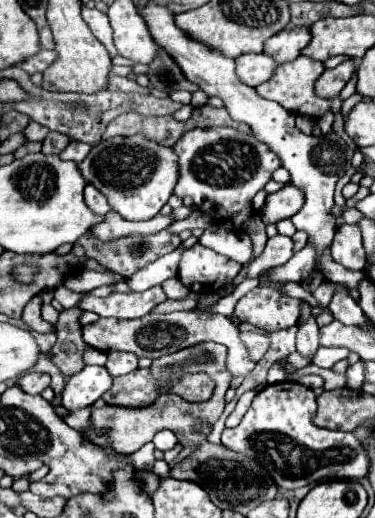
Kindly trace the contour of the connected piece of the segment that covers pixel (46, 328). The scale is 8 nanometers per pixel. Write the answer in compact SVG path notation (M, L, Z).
M39 295L34 296L23 309L23 321L37 333L53 333L53 325L49 325L47 321L43 321L41 316L41 306L43 299Z

